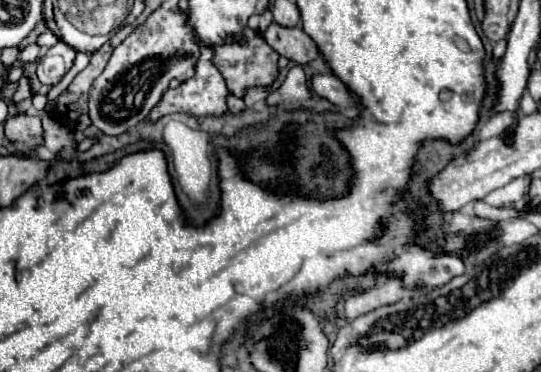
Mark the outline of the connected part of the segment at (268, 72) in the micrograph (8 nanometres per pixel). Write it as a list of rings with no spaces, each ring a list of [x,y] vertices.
[[[245,29],[245,39],[247,39],[247,43],[227,41],[225,45],[221,45],[221,49],[217,49],[217,55],[213,59],[217,69],[223,73],[229,91],[235,97],[243,97],[247,89],[257,87],[257,85],[271,85],[279,77],[279,67],[277,67],[279,55],[277,55],[277,51],[273,51],[265,43],[265,39],[251,29]]]

